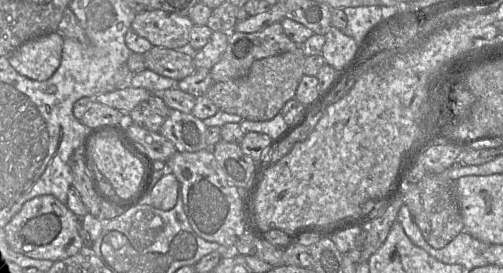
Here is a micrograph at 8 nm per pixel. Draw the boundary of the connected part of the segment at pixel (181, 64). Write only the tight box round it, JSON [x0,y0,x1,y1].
[143,46,195,81]

